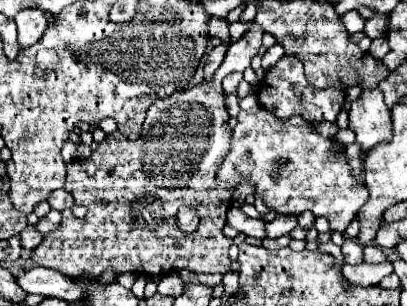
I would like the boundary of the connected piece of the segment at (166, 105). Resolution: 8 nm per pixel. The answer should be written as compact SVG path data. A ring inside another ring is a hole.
M254 23L236 43L228 45L226 59L216 71L214 81L202 81L202 85L194 89L164 97L156 105L152 103L138 141L128 141L124 139L124 135L108 135L88 159L76 159L68 163L64 189L72 193L74 205L84 205L88 213L84 219L76 219L70 209L64 209L58 229L50 231L44 237L38 249L32 251L32 259L24 261L24 265L30 267L32 263L40 263L42 267L52 267L70 277L76 277L80 273L98 277L108 267L112 267L116 273L136 271L148 275L164 275L178 269L188 269L194 273L228 273L228 249L232 245L232 239L224 237L222 229L226 225L224 215L232 207L230 195L234 187L216 183L216 171L230 151L232 137L232 129L226 123L228 111L224 107L222 79L228 73L244 71L246 67L250 67L252 57L258 55L258 49L262 45L262 35L264 29ZM182 205L192 205L200 215L200 227L192 235L184 235L176 225L176 211Z

